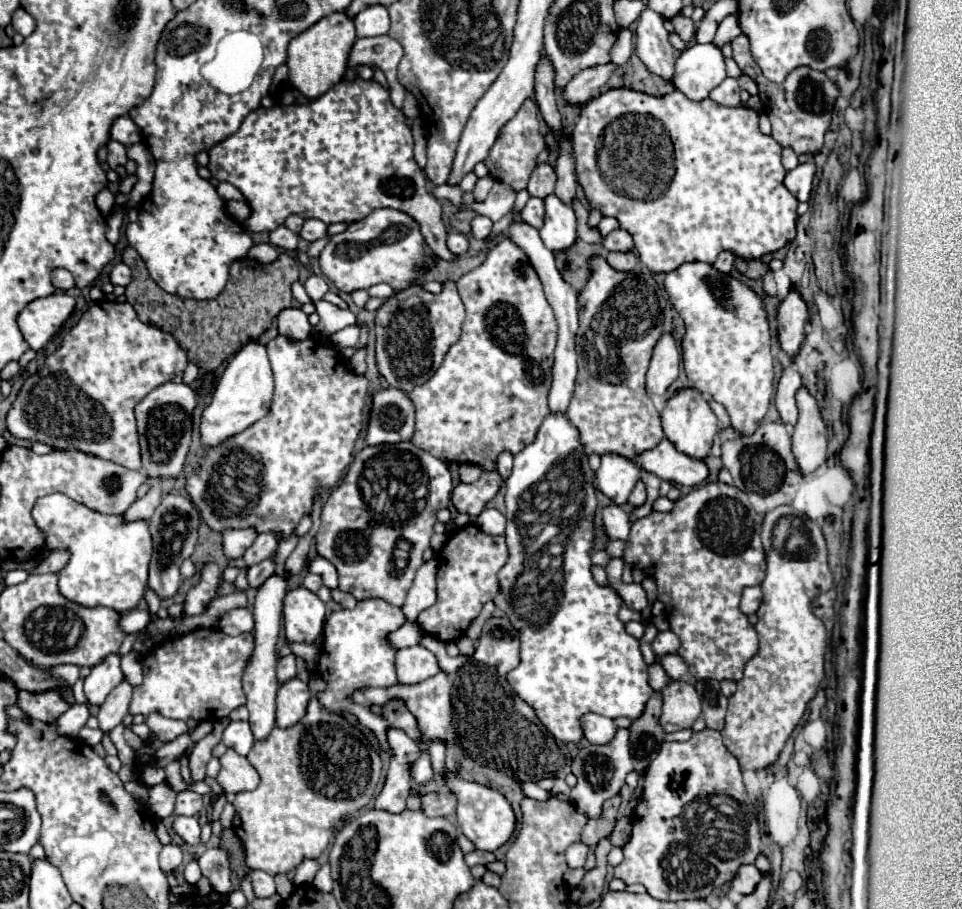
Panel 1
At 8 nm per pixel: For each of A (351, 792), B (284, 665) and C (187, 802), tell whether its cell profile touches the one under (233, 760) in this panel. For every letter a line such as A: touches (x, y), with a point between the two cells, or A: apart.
A: touches (257, 773)
B: apart
C: apart

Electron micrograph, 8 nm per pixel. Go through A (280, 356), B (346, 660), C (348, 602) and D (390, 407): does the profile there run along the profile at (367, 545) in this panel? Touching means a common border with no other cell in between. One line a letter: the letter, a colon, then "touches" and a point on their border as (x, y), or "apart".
A: touches (342, 477)
B: touches (381, 599)
C: touches (348, 592)
D: touches (388, 443)

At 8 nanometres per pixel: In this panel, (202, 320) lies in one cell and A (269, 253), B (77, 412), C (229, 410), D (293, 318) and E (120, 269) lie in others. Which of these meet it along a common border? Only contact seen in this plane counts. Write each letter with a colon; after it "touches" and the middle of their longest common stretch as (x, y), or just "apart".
A: touches (263, 262)
B: touches (158, 328)
C: touches (240, 345)
D: touches (281, 310)
E: touches (130, 271)

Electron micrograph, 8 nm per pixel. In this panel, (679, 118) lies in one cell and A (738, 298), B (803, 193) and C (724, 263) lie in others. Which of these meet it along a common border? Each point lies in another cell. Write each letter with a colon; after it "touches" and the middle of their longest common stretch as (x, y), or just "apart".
A: touches (689, 262)
B: touches (788, 189)
C: touches (723, 252)

